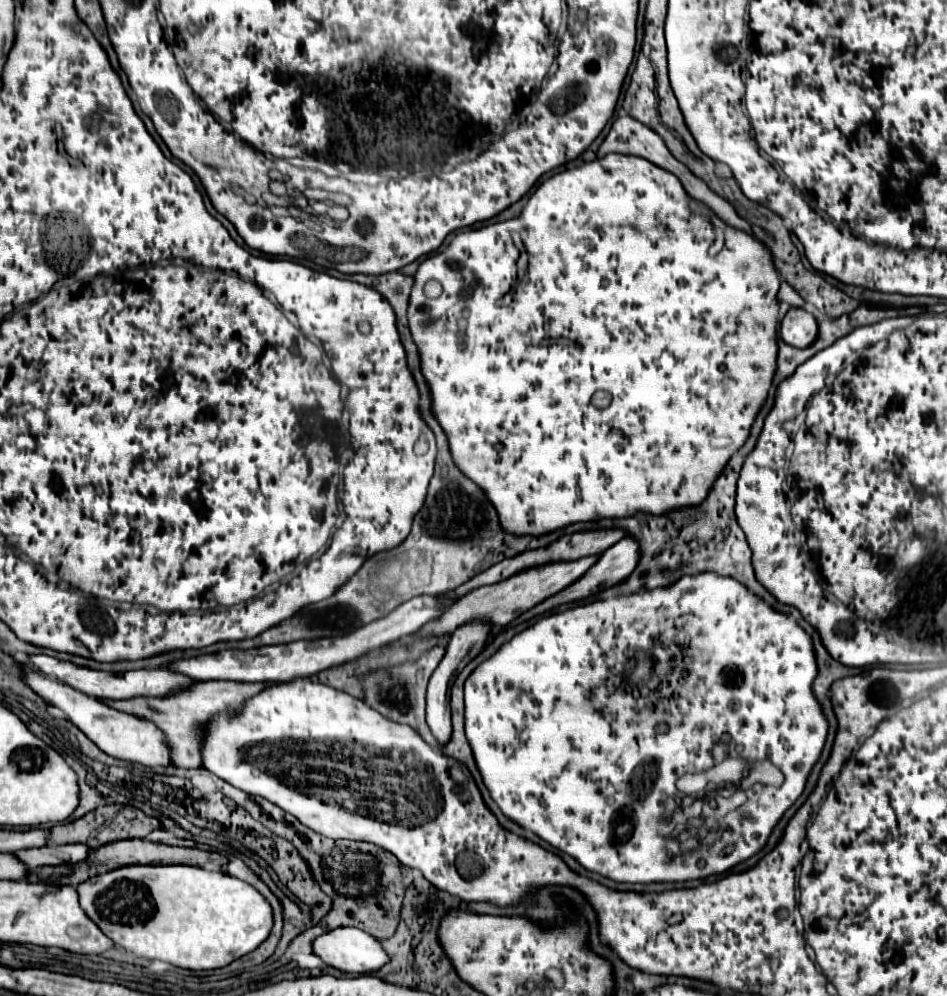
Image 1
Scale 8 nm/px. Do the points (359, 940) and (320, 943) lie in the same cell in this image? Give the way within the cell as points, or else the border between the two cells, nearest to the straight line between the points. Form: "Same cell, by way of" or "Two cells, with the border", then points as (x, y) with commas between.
Same cell, by way of (339, 942)

